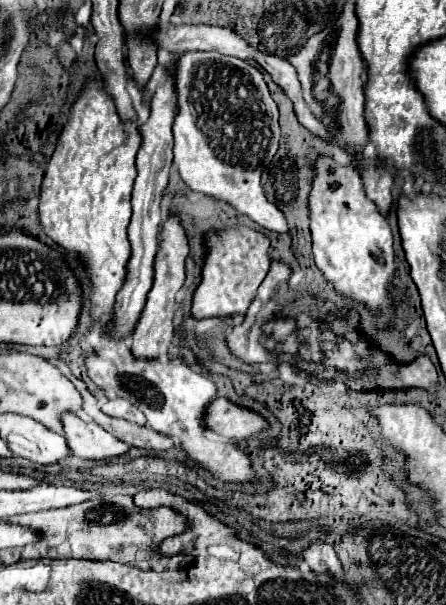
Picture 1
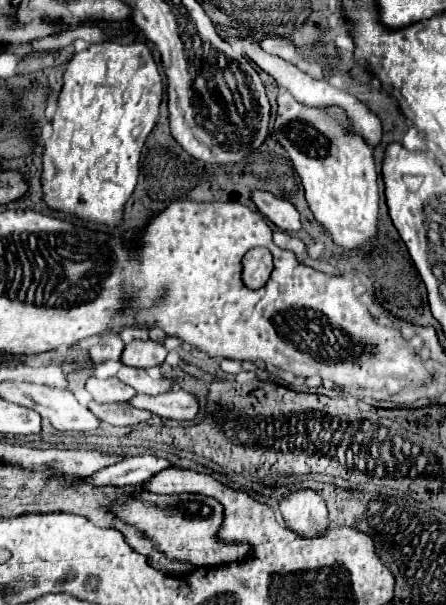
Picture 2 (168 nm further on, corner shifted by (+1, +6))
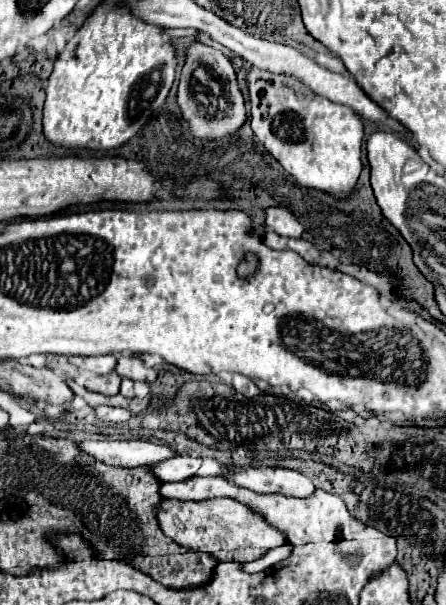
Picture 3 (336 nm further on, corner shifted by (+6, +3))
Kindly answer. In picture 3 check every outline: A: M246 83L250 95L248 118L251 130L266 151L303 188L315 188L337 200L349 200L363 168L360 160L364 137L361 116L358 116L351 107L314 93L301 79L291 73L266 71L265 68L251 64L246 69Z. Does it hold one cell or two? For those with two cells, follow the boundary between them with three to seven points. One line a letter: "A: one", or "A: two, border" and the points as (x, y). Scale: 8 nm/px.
A: one

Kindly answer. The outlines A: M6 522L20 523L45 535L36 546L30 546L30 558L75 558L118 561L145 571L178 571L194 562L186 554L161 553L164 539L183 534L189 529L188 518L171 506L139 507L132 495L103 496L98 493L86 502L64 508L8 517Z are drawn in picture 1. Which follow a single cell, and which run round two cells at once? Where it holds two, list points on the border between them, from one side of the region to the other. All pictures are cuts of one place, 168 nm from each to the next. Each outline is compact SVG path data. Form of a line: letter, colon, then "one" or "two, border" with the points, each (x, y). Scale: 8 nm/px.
A: one

